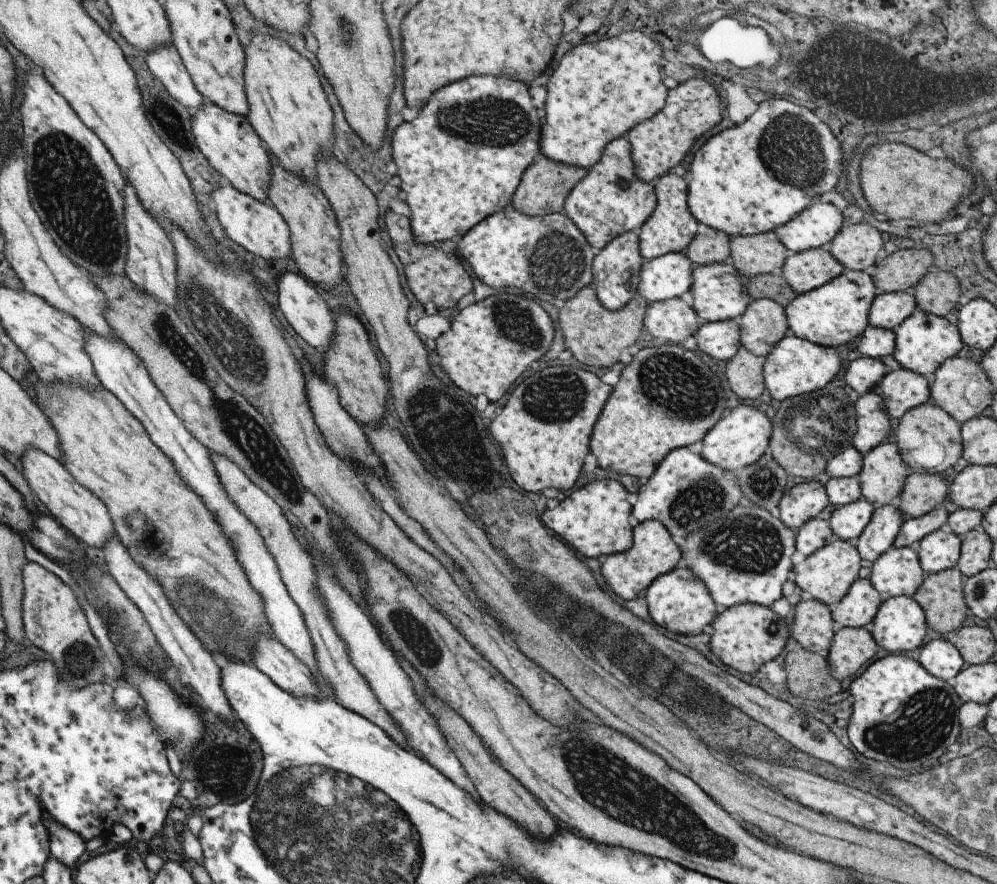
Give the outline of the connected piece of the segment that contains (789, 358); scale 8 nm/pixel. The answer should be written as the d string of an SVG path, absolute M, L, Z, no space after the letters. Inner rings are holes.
M786 335L766 355L764 381L771 397L786 400L802 394L808 394L824 388L840 372L841 359L835 348L820 346L816 343Z

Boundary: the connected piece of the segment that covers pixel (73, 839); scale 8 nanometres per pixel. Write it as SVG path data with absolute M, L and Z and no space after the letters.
M43 814L44 826L50 832L50 852L60 864L64 864L66 868L74 868L78 858L84 854L86 850L86 842L82 840L80 834L68 830L65 826L58 824Z

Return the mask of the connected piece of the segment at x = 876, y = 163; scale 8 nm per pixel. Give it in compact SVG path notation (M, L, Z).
M876 144L866 152L860 166L860 188L868 206L886 214L889 221L912 218L918 222L940 222L952 218L960 200L966 200L970 186L972 176L948 158L946 162L934 160L906 144Z

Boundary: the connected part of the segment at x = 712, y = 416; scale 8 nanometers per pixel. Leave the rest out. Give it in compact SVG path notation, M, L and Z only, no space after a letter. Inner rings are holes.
M668 343L641 349L632 362L622 370L620 382L614 386L600 418L594 425L590 438L590 453L594 454L599 468L616 474L628 474L634 478L649 479L672 450L702 440L716 421L728 412L726 394L720 384L718 375L700 356L681 345Z

